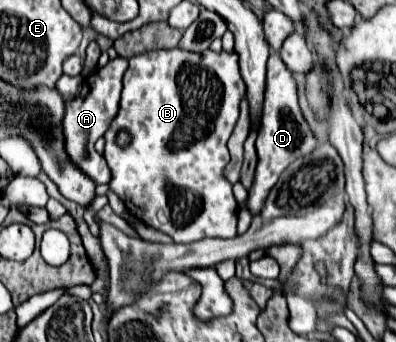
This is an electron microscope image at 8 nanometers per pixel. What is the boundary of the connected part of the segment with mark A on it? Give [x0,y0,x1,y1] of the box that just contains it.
[62,56,128,184]

